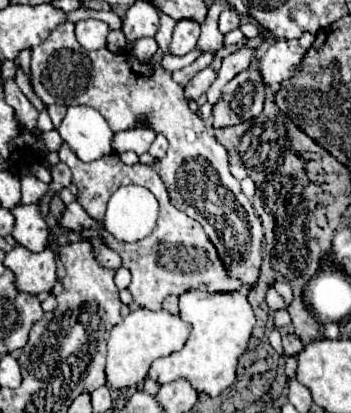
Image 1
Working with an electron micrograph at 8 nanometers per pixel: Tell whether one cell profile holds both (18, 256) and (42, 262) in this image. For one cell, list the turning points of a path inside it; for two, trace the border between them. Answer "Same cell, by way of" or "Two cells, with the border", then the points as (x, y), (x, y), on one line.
Same cell, by way of (33, 262)

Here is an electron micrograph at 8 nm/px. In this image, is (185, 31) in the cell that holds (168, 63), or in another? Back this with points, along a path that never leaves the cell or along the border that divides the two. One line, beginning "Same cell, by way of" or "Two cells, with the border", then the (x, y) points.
Two cells, with the border (169, 55), (175, 57), (185, 56), (186, 54), (188, 54), (188, 52), (191, 52), (192, 50), (194, 50), (194, 48), (197, 47)

